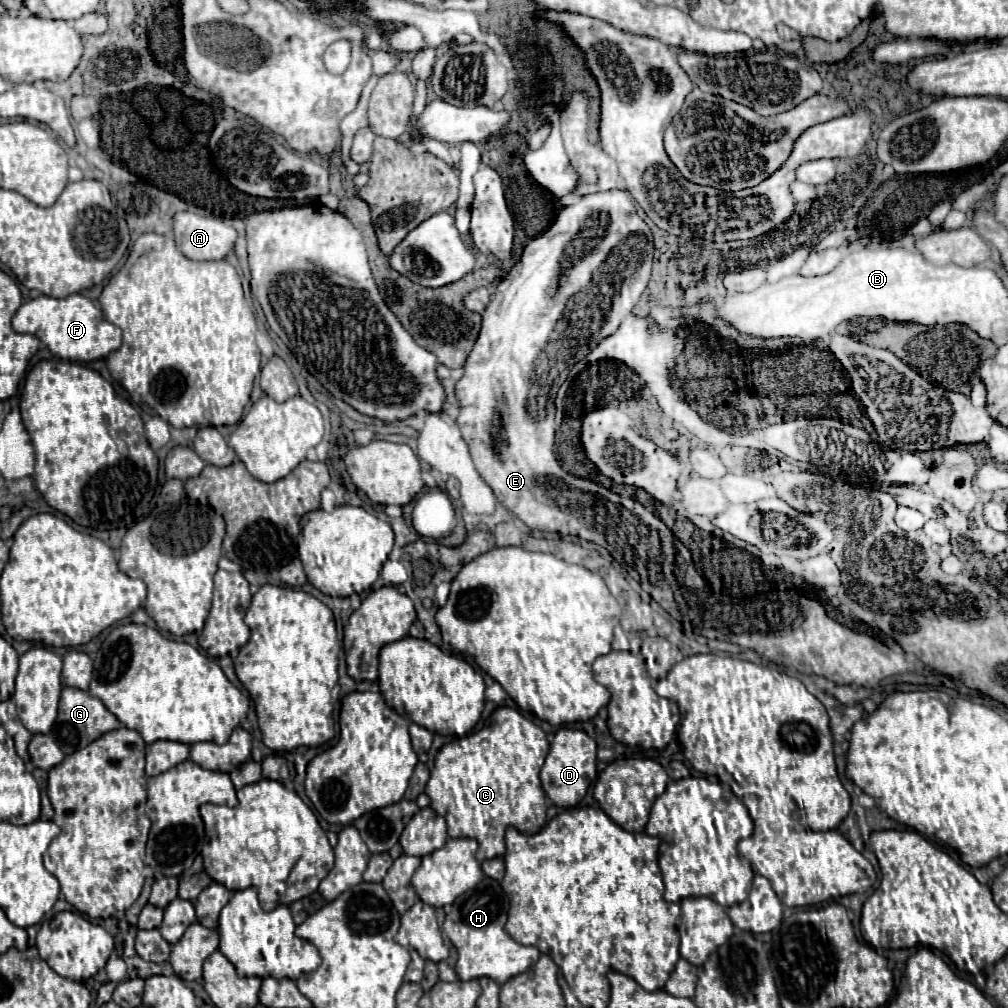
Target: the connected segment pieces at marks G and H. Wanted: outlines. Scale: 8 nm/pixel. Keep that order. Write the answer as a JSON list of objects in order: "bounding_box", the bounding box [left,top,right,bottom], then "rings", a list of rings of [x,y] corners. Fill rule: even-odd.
[{"bounding_box":[51,688,121,754],"rings":[[[63,688],[61,690],[61,700],[59,700],[59,716],[57,722],[51,730],[51,738],[57,742],[57,746],[61,748],[63,754],[73,754],[81,748],[85,748],[87,744],[91,744],[93,740],[97,740],[99,736],[121,728],[121,722],[103,706],[101,700],[93,698],[89,692],[81,692],[77,688]]]},{"bounding_box":[443,878,541,984],"rings":[[[483,878],[481,884],[477,884],[477,888],[461,894],[453,902],[443,924],[443,932],[449,936],[449,940],[459,952],[455,972],[461,980],[475,980],[487,976],[497,984],[505,984],[509,978],[525,972],[541,956],[541,952],[535,946],[517,944],[505,932],[503,926],[507,920],[507,910],[509,910],[507,896],[501,890],[499,882],[491,878]]]}]

